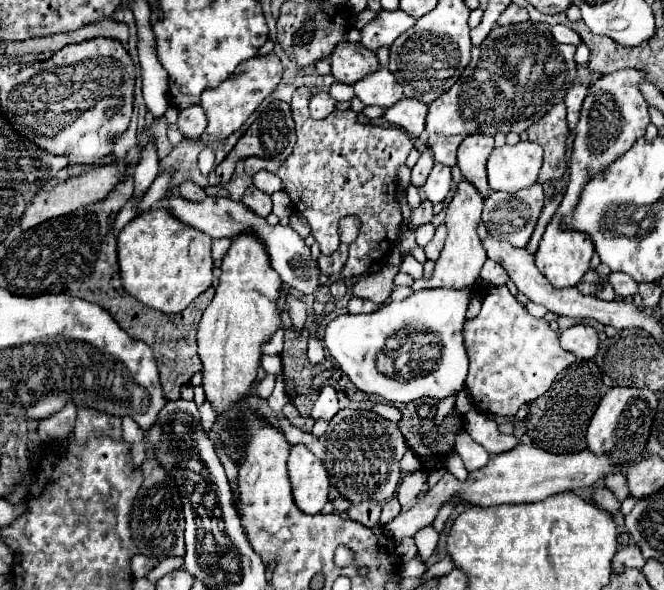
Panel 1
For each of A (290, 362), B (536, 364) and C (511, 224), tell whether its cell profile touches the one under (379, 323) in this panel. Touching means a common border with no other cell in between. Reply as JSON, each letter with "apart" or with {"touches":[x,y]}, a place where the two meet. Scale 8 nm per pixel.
{"A":{"touches":[332,360]},"B":{"touches":[466,352]},"C":"apart"}

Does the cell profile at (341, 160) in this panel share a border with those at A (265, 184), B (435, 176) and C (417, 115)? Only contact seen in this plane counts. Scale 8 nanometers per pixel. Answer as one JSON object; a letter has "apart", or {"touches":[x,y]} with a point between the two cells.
{"A":{"touches":[270,172]},"B":"apart","C":{"touches":[403,129]}}

